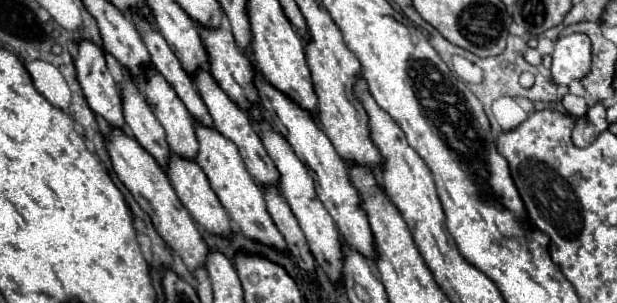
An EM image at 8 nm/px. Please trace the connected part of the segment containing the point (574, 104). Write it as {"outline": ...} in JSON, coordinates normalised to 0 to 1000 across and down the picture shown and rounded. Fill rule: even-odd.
{"outline":[[[917,310],[917,317],[911,323],[911,350],[917,356],[921,376],[927,376],[927,383],[934,383],[934,389],[947,383],[947,376],[950,376],[950,356],[953,356],[953,343],[947,337],[947,323],[937,323],[937,317],[927,317],[927,310]]]}

